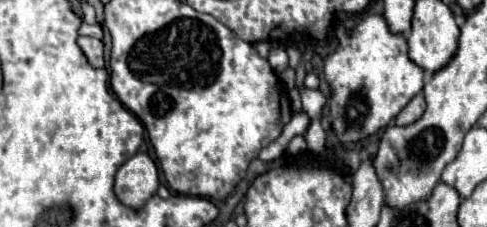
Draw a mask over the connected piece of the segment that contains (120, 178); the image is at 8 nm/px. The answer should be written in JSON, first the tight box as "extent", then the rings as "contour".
{"extent":[115,153,159,209],"contour":[[[135,153],[115,175],[115,195],[121,203],[139,209],[151,195],[157,193],[159,173],[147,153]]]}

